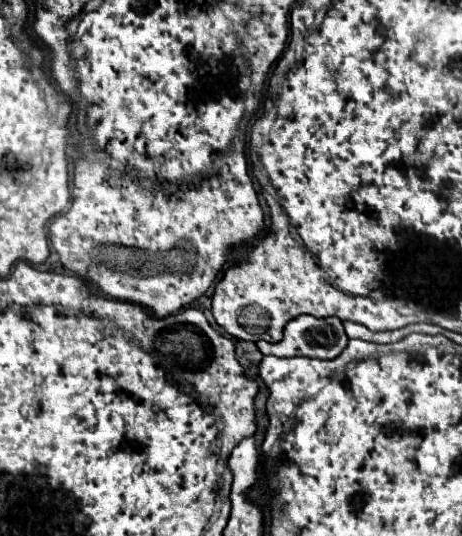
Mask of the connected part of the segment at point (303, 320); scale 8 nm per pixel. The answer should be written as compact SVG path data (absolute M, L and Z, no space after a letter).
M299 315L287 323L283 339L279 343L257 341L257 347L263 355L275 355L275 357L297 357L299 355L299 357L313 357L313 359L333 359L345 349L347 341L349 337L345 335L343 323L337 317L317 319L313 315Z

